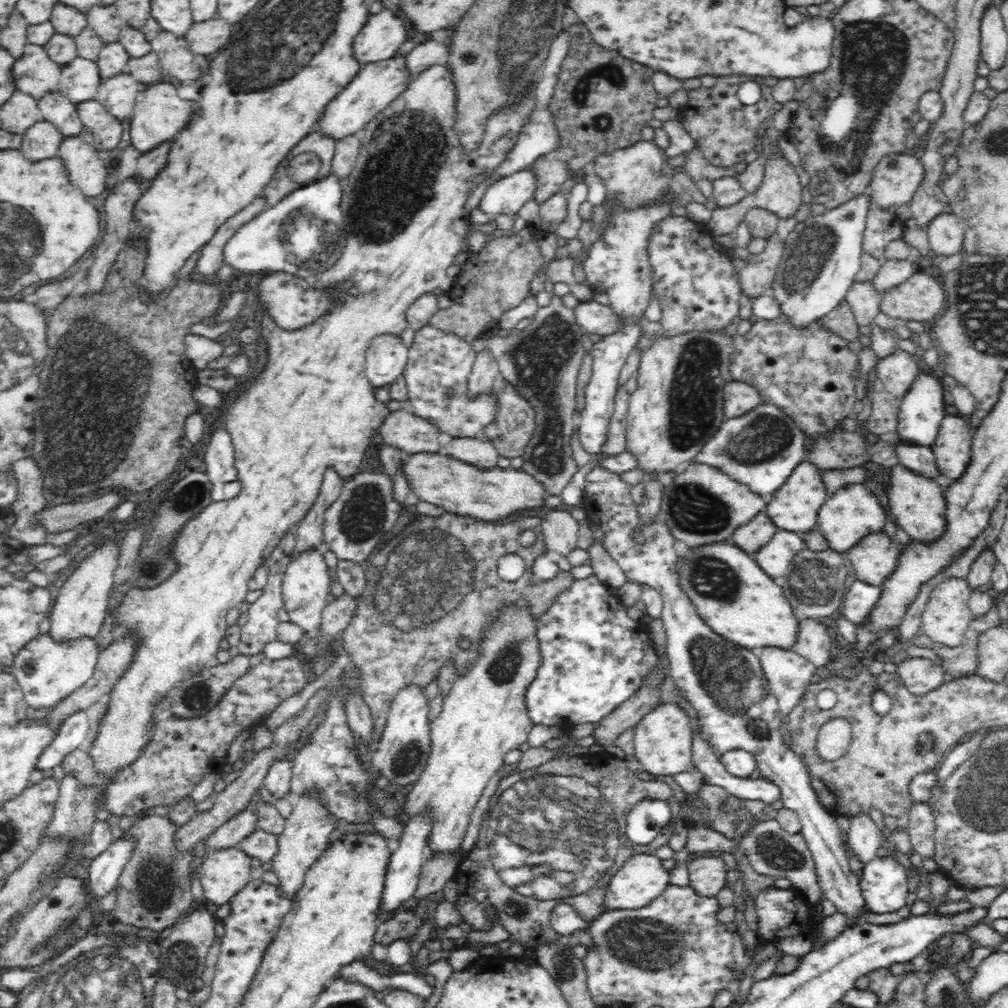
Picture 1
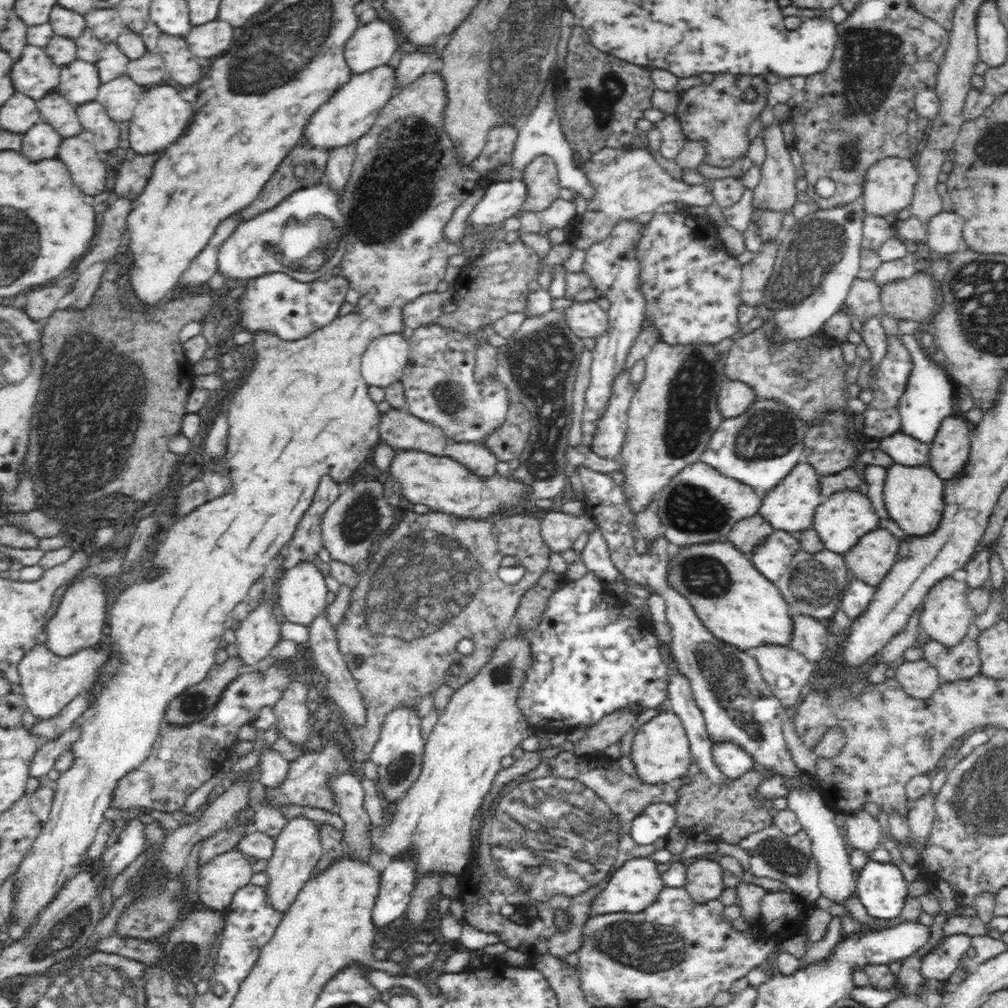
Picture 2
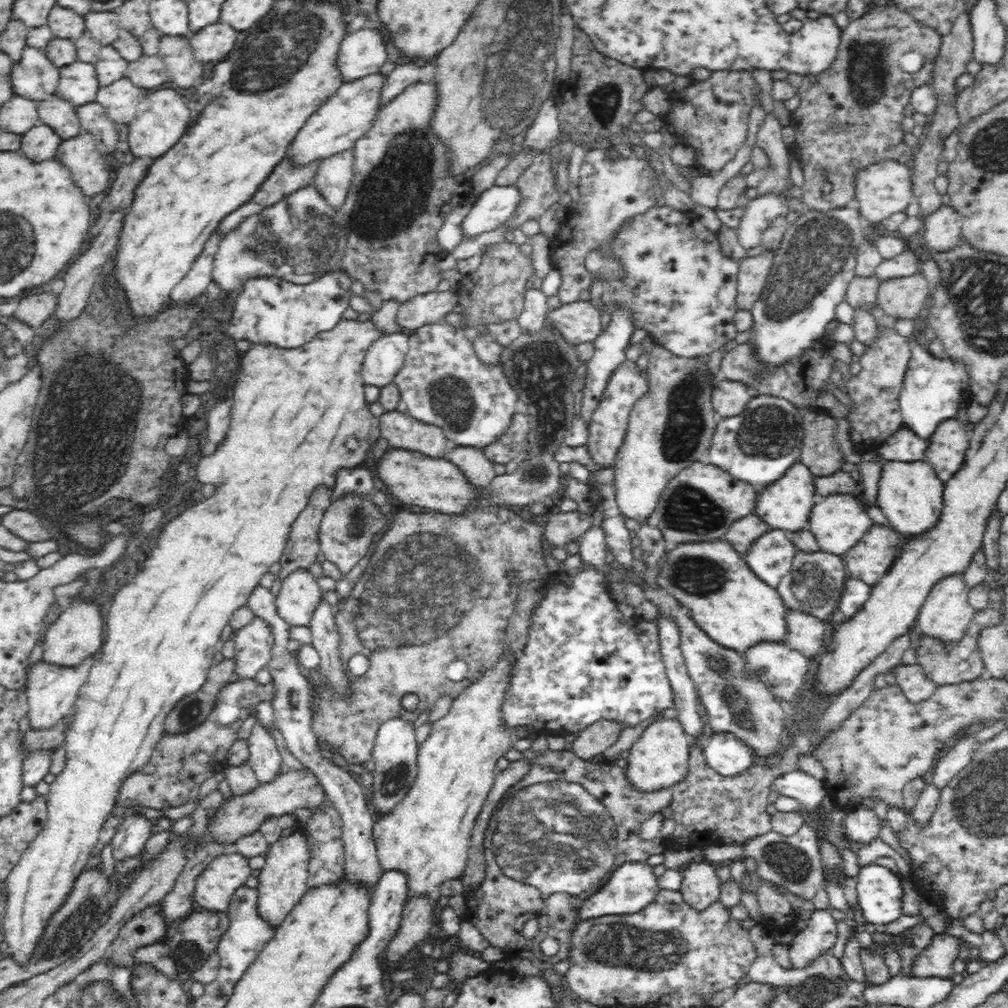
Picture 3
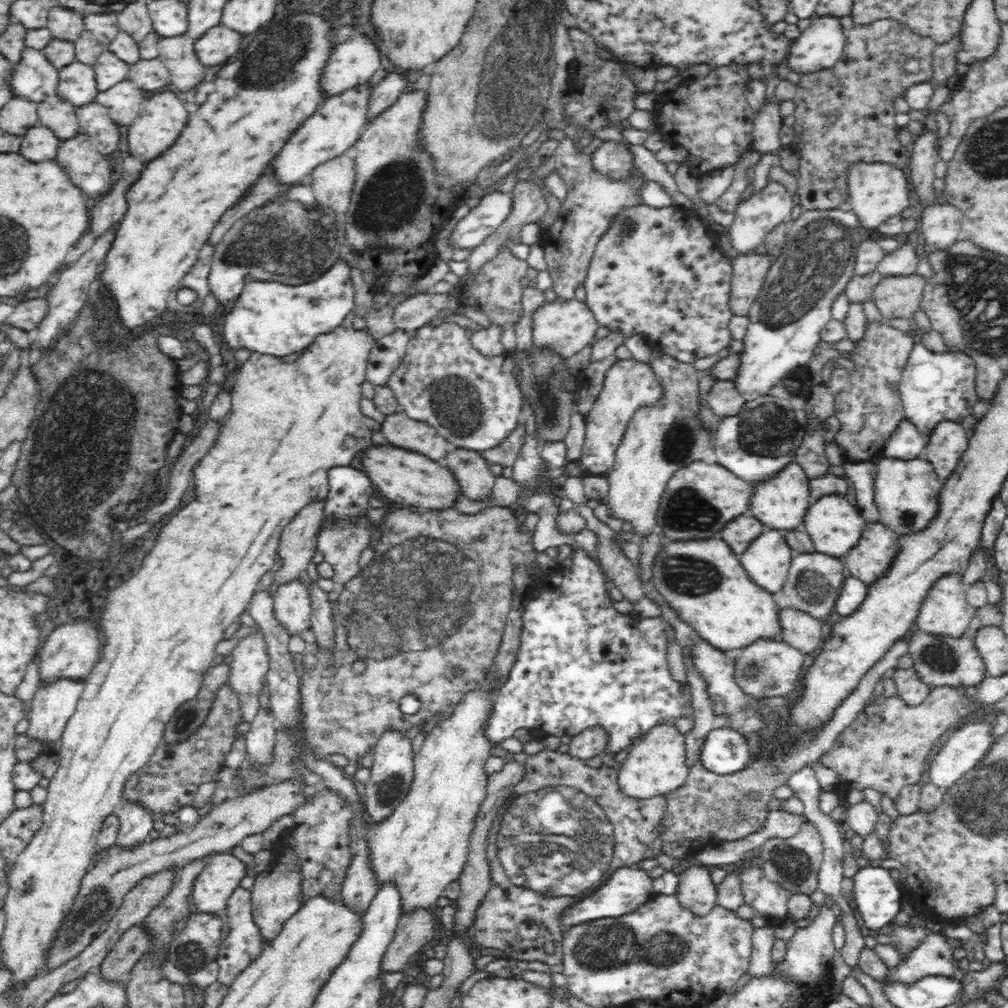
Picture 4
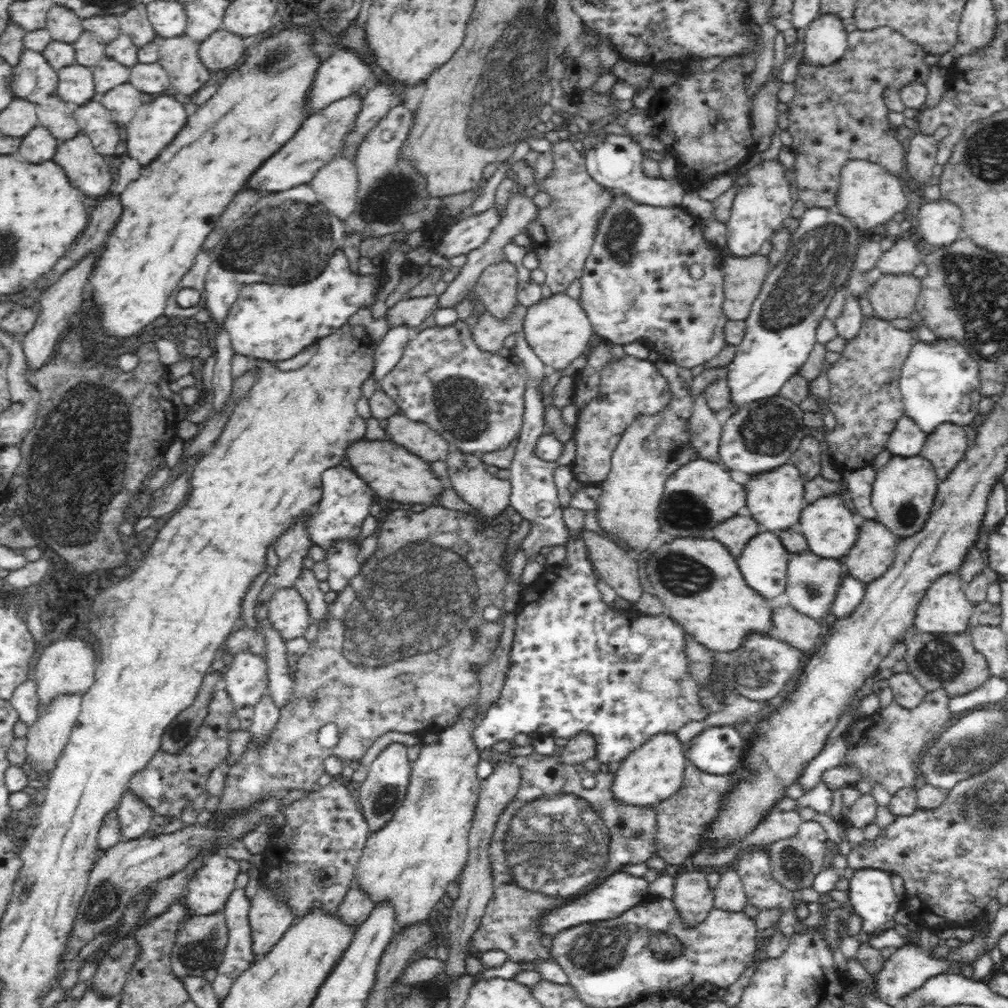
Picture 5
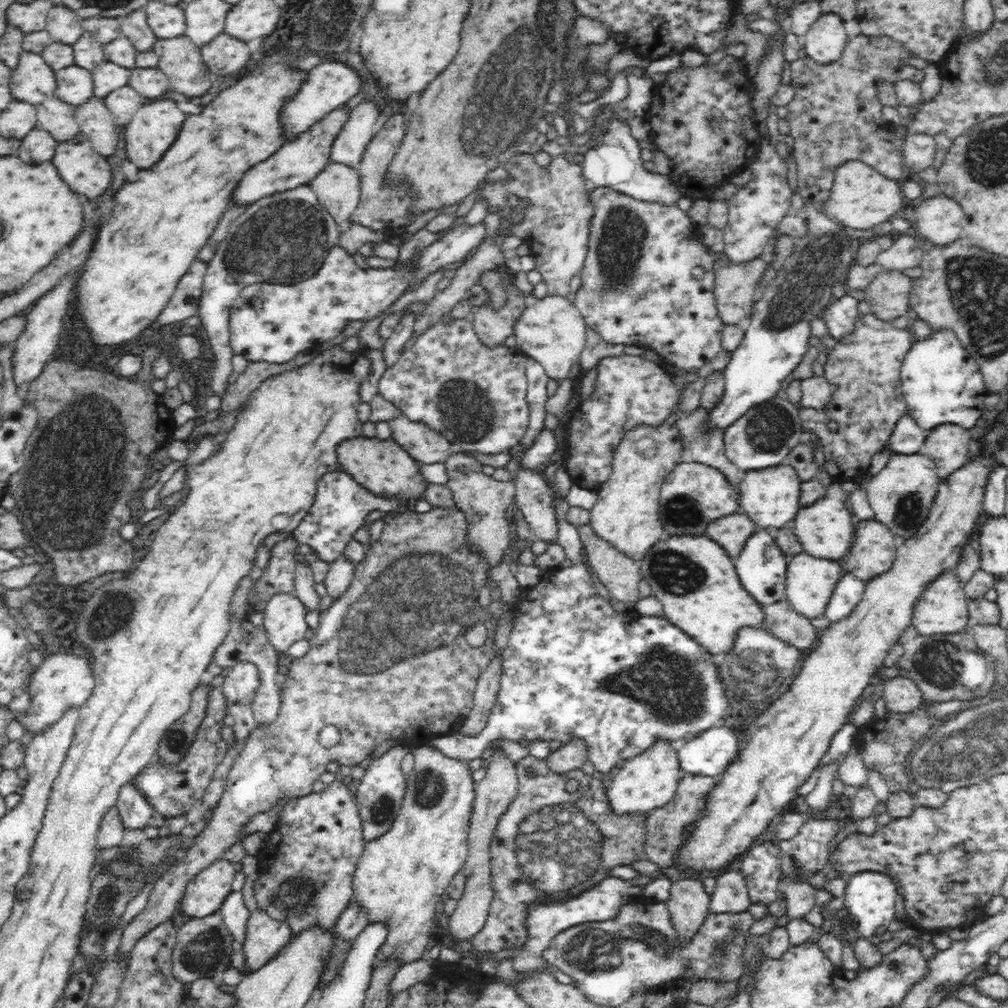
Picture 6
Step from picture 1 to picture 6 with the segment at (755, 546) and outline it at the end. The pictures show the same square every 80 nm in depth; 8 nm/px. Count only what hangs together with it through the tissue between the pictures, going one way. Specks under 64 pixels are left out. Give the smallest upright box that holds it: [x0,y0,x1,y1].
[706,512,759,558]

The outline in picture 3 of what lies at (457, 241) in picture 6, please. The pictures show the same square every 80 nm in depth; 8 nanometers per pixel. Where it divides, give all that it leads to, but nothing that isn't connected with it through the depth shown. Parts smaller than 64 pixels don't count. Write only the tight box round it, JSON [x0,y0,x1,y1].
[228,185,520,349]

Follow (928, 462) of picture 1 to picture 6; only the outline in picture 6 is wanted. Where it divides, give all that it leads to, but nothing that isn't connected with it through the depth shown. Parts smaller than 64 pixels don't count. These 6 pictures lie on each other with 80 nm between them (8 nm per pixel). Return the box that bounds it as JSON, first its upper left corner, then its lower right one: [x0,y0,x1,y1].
[886,414,929,454]

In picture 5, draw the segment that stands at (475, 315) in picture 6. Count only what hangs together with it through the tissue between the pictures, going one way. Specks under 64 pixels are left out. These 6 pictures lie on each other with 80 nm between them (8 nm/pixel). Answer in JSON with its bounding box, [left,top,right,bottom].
[472,302,527,352]

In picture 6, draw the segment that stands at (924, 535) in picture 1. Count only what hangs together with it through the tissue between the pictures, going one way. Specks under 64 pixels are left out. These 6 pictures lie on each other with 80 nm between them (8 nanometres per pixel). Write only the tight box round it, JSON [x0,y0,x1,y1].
[855,452,941,541]

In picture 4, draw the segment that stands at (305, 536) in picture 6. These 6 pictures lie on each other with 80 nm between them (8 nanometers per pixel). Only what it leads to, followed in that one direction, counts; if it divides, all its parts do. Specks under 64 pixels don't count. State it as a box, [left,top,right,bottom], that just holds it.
[323,466,374,520]

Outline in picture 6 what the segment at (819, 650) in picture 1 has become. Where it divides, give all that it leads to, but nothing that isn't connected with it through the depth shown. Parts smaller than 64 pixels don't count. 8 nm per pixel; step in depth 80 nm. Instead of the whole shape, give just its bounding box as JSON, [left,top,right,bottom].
[762,600,817,649]

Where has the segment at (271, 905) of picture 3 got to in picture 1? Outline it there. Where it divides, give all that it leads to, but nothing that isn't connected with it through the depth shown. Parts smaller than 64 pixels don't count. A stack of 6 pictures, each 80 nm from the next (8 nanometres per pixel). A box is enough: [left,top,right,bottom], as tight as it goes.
[271,787,340,895]

